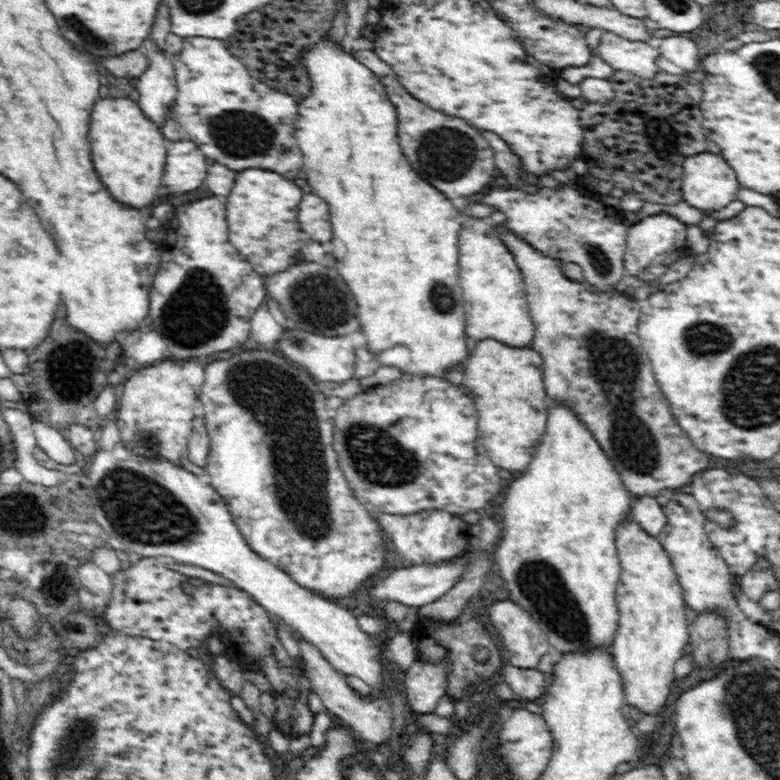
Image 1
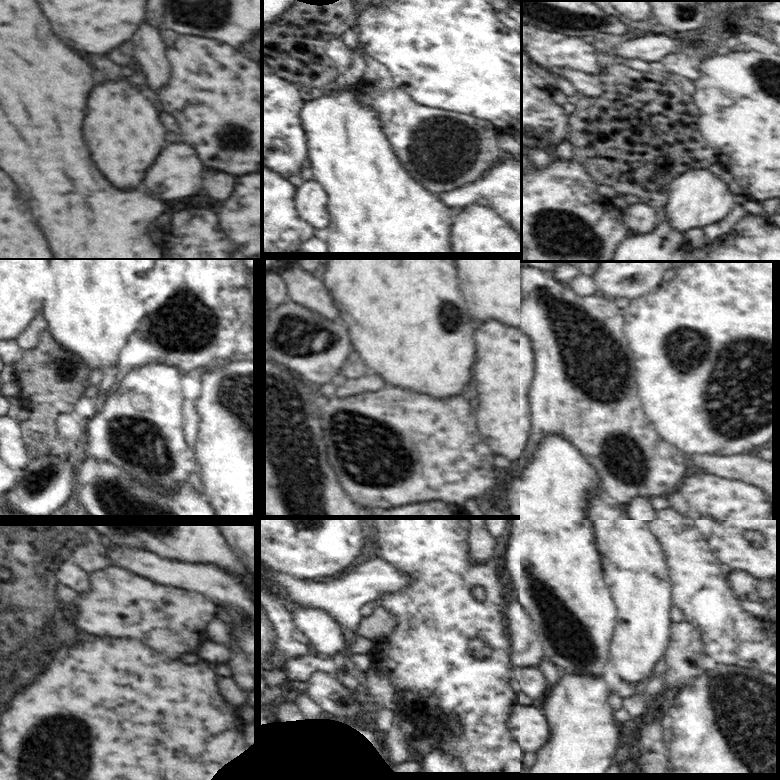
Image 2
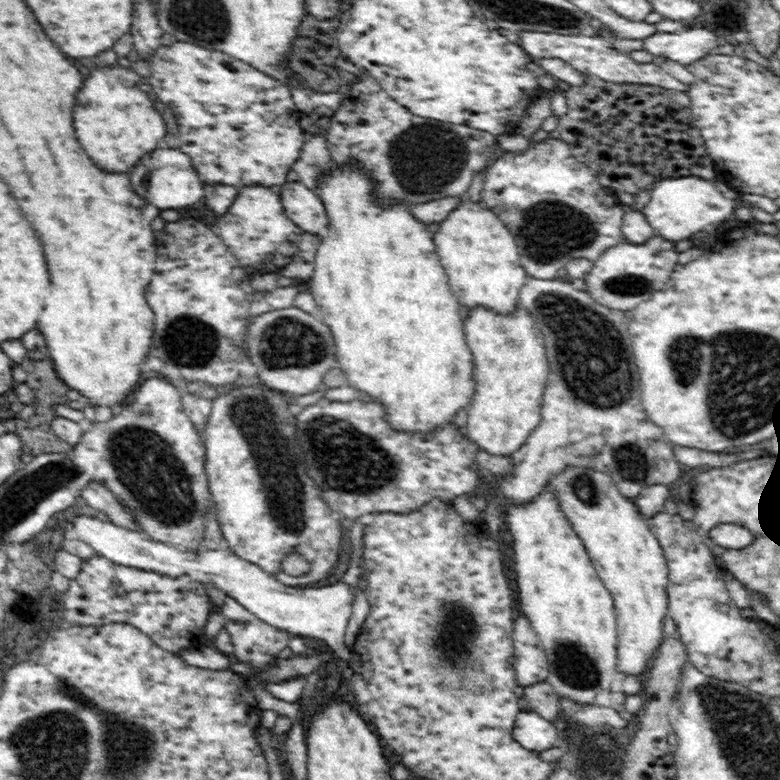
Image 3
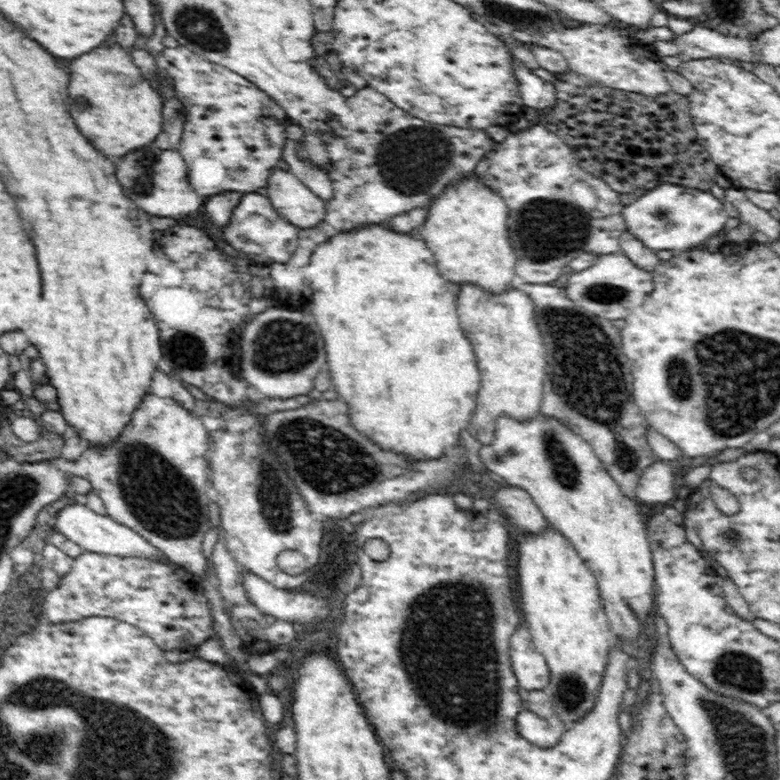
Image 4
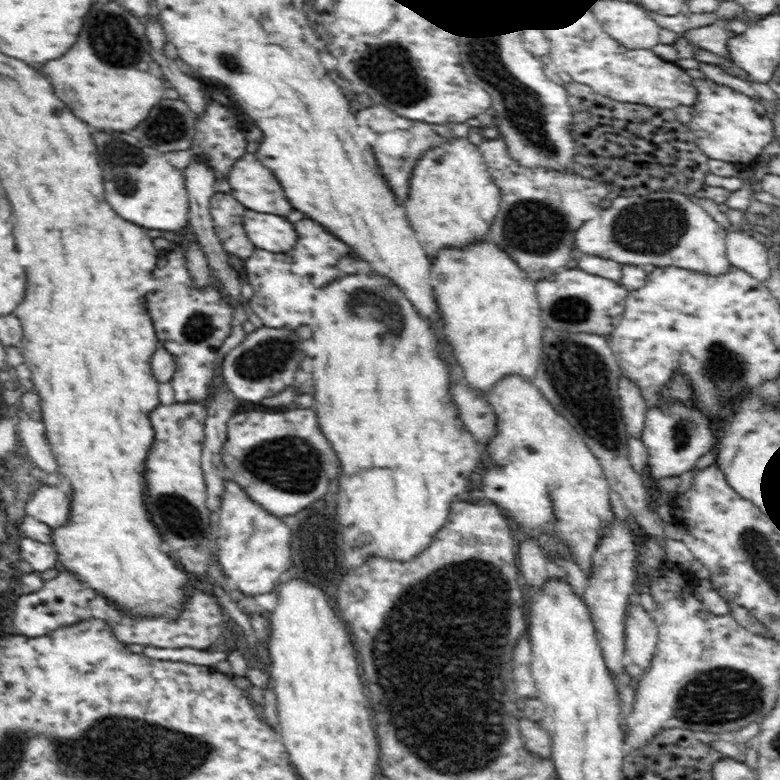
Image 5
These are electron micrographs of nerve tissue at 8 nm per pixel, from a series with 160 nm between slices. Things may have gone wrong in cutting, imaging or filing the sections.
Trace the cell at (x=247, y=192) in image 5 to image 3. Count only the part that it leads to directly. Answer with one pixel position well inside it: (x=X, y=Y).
(x=305, y=208)

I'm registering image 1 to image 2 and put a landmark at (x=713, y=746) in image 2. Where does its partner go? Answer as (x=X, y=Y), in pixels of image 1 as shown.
(x=718, y=754)

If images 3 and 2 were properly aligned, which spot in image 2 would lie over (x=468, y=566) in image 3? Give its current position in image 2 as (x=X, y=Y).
(x=469, y=558)

